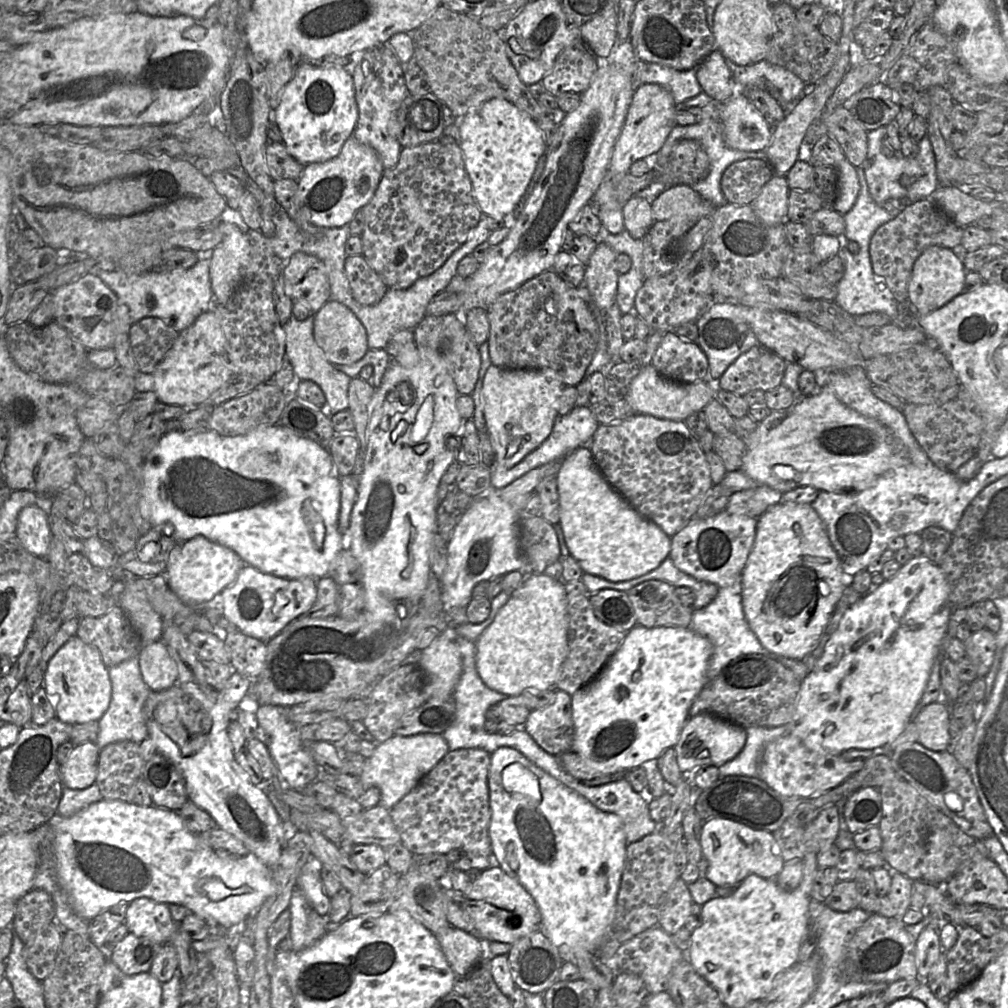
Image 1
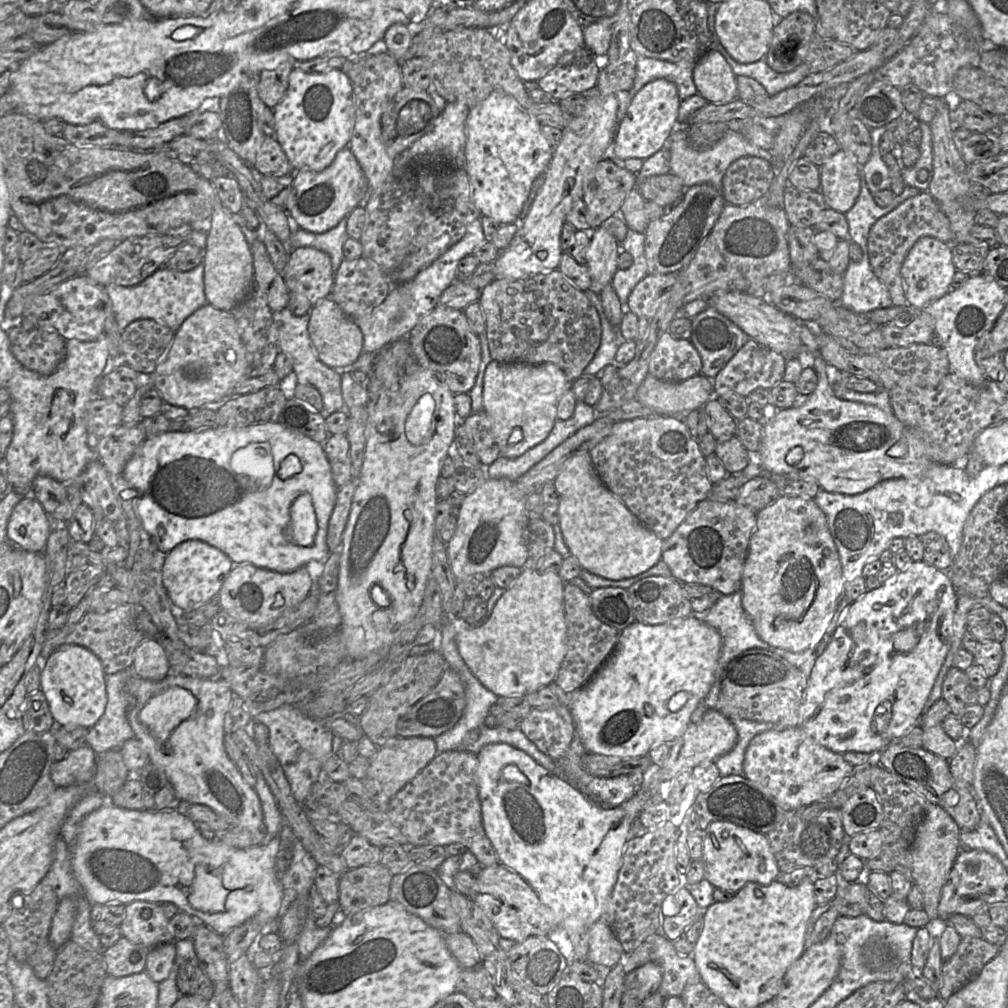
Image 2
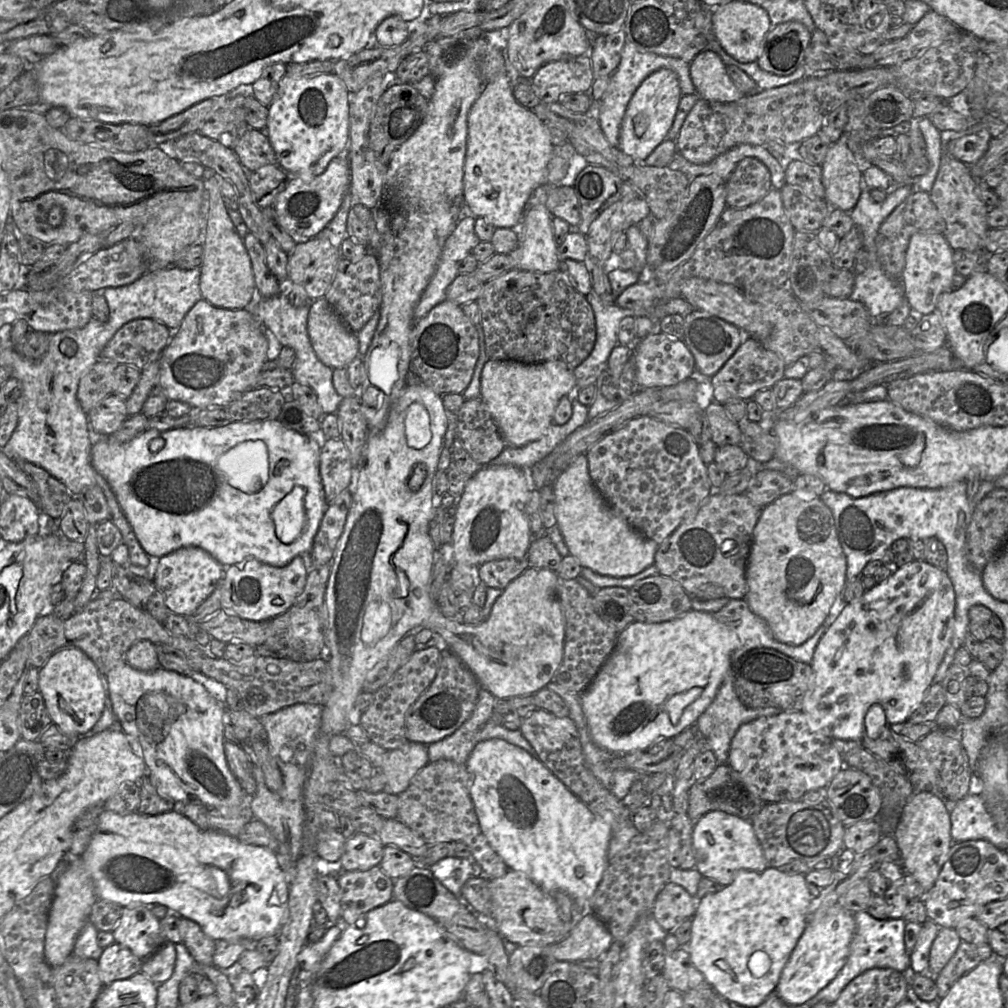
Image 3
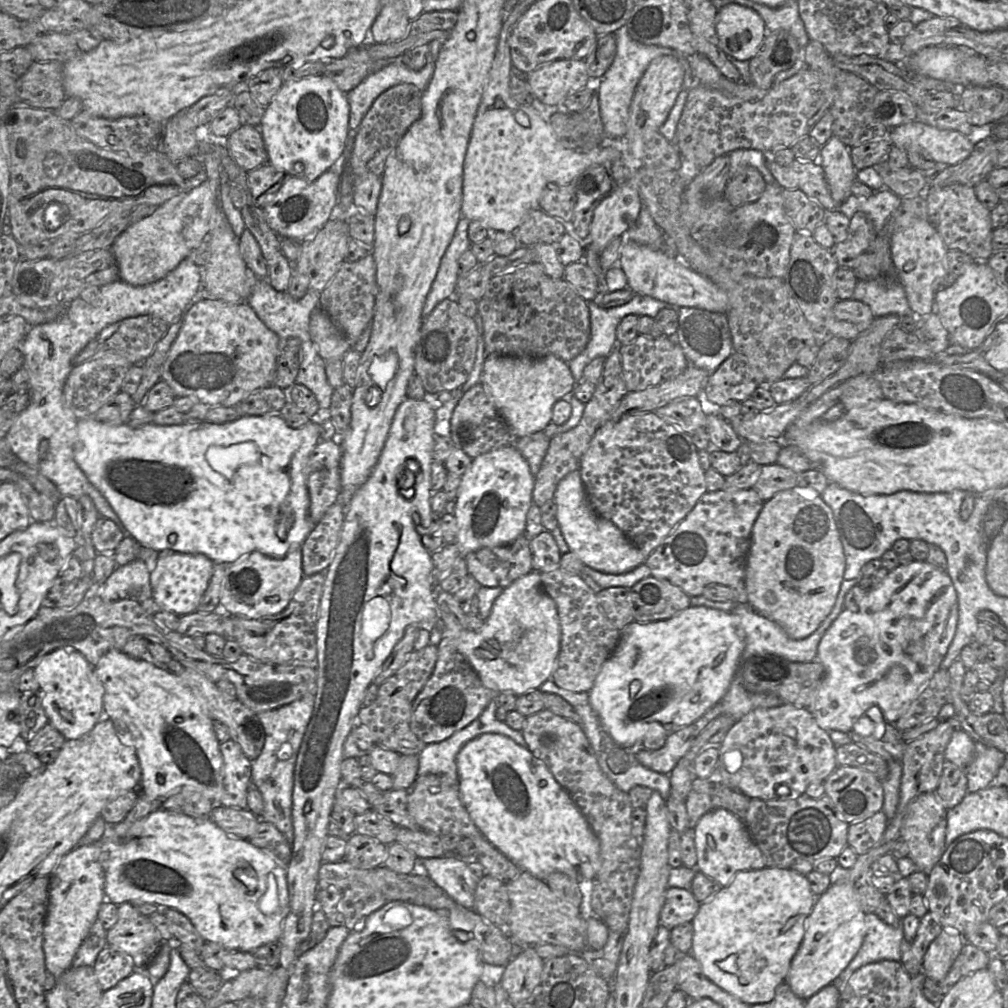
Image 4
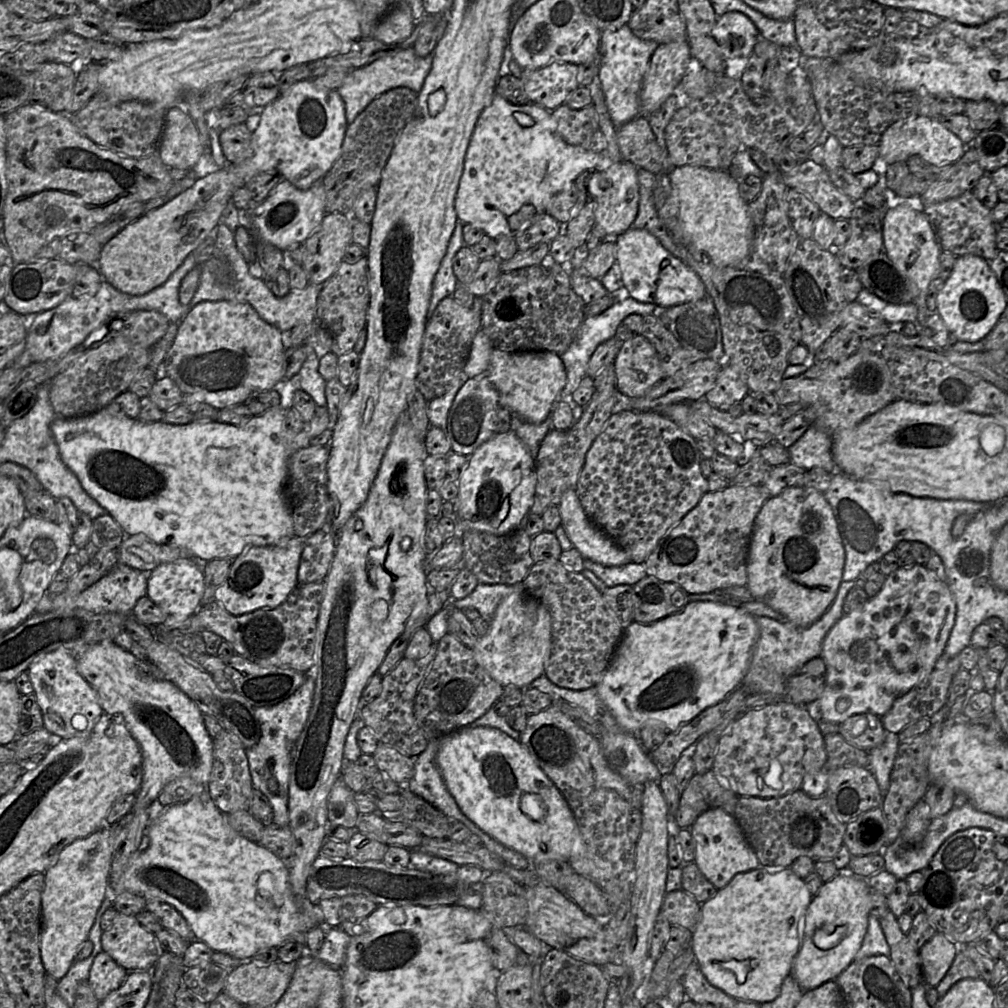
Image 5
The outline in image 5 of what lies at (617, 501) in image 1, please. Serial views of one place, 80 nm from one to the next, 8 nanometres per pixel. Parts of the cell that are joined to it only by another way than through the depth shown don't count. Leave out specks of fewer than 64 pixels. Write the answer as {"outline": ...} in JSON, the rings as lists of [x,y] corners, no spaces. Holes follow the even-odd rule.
{"outline":[[[575,489],[564,492],[558,508],[569,539],[584,559],[604,566],[622,566],[632,562],[629,554],[589,519]]]}

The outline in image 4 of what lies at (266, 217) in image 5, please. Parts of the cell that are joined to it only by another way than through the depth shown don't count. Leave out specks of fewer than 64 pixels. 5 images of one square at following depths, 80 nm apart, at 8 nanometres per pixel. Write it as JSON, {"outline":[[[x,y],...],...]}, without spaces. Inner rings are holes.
{"outline":[[[329,169],[313,182],[286,175],[282,186],[262,207],[269,227],[278,235],[299,241],[311,238],[330,219],[337,202],[337,190],[341,175]]]}

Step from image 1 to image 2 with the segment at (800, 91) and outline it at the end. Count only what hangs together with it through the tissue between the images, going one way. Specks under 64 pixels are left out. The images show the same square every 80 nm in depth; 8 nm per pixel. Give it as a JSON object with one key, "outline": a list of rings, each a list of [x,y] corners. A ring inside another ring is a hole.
{"outline":[[[712,35],[713,47],[722,54],[735,76],[747,76],[755,79],[761,84],[769,96],[775,95],[787,88],[800,83],[809,75],[808,68],[804,63],[799,65],[794,71],[779,73],[771,69],[765,59],[749,64],[736,62],[719,43],[717,36]]]}

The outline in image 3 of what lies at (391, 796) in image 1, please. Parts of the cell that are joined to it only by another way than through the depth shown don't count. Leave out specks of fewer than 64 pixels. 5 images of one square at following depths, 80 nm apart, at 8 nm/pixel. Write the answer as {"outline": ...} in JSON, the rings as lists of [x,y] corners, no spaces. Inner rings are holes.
{"outline":[[[408,742],[403,747],[387,751],[380,768],[386,777],[384,792],[400,795],[415,775],[429,763],[428,746]]]}

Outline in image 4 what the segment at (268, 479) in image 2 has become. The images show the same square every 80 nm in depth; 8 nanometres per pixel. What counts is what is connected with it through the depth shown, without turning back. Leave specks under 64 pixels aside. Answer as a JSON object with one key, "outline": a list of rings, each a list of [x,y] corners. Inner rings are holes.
{"outline":[[[246,441],[228,447],[210,446],[205,457],[215,471],[231,477],[240,466],[259,462],[260,452],[255,443]]]}

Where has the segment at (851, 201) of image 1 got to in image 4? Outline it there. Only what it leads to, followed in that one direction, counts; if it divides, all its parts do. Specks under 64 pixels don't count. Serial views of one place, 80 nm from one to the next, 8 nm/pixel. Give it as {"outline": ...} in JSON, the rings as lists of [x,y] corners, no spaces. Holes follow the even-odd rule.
{"outline":[[[833,135],[820,151],[819,164],[824,170],[832,198],[838,204],[851,195],[851,185],[857,178],[850,149]]]}

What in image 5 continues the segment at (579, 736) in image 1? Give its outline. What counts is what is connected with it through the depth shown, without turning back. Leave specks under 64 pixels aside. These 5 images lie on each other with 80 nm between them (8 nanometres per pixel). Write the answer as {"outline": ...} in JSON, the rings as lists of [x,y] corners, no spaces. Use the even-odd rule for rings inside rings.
{"outline":[[[715,601],[689,602],[681,611],[650,624],[642,624],[634,621],[624,631],[622,640],[620,641],[607,670],[601,681],[595,685],[598,690],[598,695],[613,715],[617,724],[626,732],[637,735],[643,726],[654,725],[669,733],[678,729],[680,725],[691,721],[708,707],[723,701],[742,684],[749,669],[752,651],[757,641],[758,634],[758,626],[753,615],[745,611],[743,608]]]}

